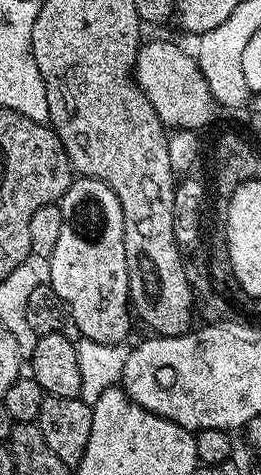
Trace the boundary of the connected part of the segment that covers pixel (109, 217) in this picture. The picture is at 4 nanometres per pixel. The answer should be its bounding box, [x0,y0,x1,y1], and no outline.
[47,178,134,344]

